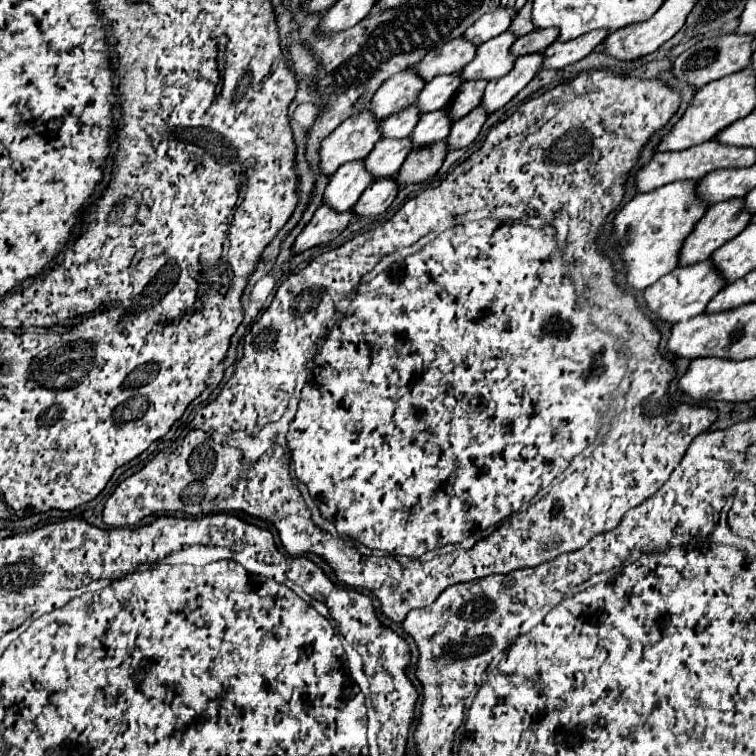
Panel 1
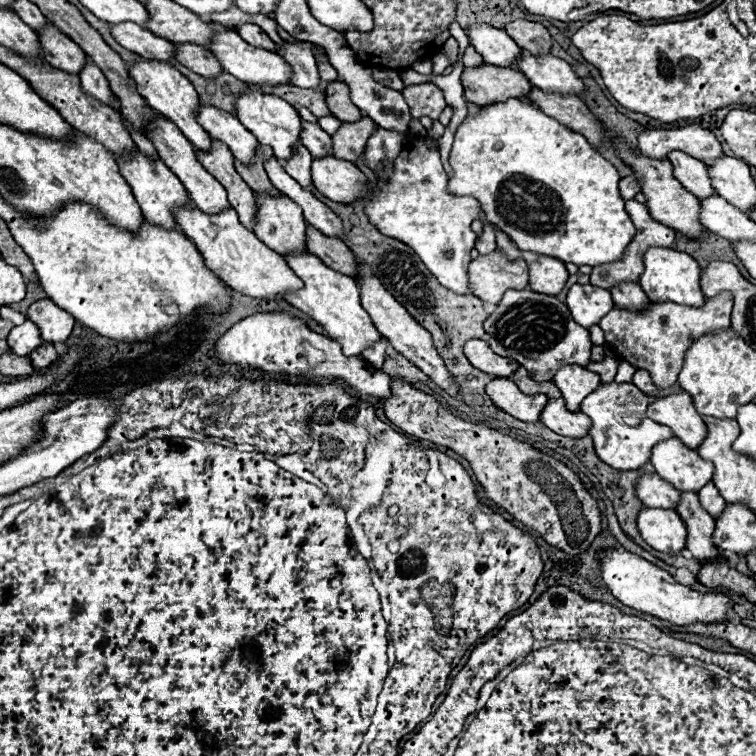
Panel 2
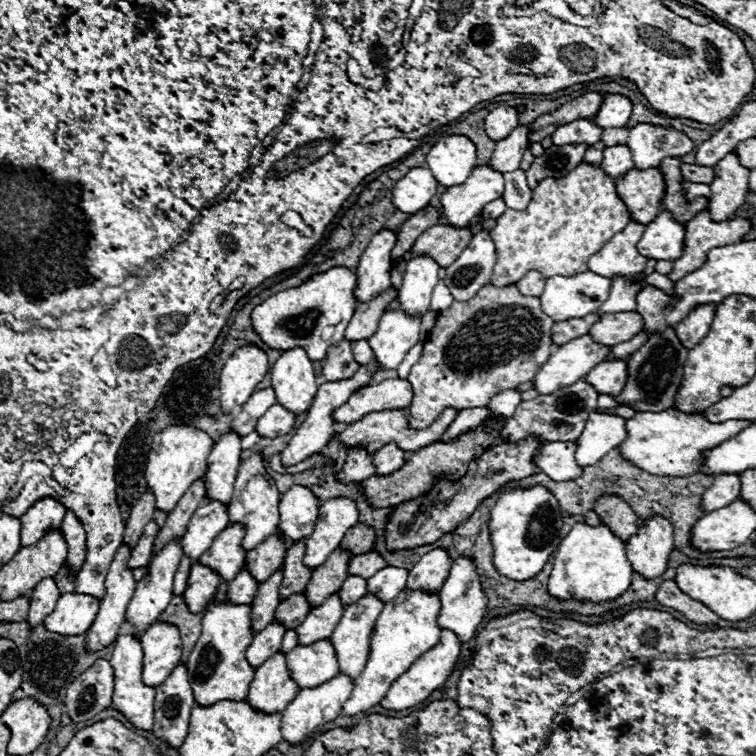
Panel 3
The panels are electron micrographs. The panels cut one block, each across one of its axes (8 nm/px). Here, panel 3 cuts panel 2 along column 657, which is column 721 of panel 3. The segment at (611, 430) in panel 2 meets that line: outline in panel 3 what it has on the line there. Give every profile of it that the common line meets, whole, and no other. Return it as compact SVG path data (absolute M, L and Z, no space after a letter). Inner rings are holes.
M668 408L662 412L638 412L634 418L626 422L628 438L618 448L628 460L650 472L660 476L692 476L698 474L704 464L704 452L714 450L718 444L734 438L746 426L754 424L752 420L726 420L722 424L712 424L706 420L702 412L686 414L676 408Z

